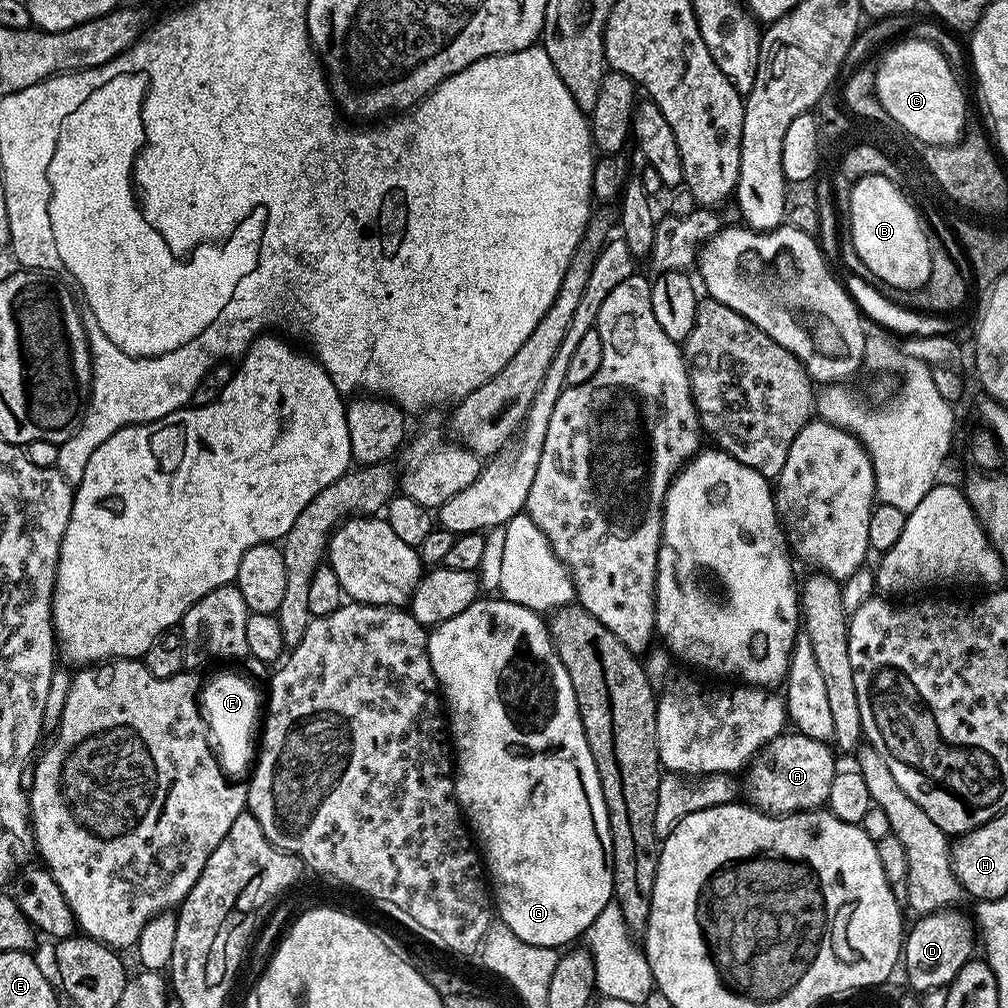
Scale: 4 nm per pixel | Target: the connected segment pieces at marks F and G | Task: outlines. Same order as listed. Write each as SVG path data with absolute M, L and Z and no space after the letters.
M220 674L203 685L200 692L200 705L224 775L229 778L245 777L254 758L252 730L255 722L256 725L258 722L258 708L260 706L261 709L262 706L261 693L259 696L255 686L238 674Z
M503 598L484 599L476 599L466 610L462 610L462 614L454 614L454 618L435 625L428 634L430 666L436 675L437 684L442 689L443 699L450 709L450 740L454 745L456 800L460 804L465 821L478 837L482 859L490 877L490 888L494 893L494 908L498 913L498 920L505 923L526 943L560 950L576 942L571 940L580 940L603 908L614 900L612 831L608 807L602 782L598 778L598 766L594 766L594 754L590 754L590 746L586 742L574 686L570 682L566 666L556 653L556 645L552 642L552 634L545 617L541 613L530 611L526 606L518 606Z

